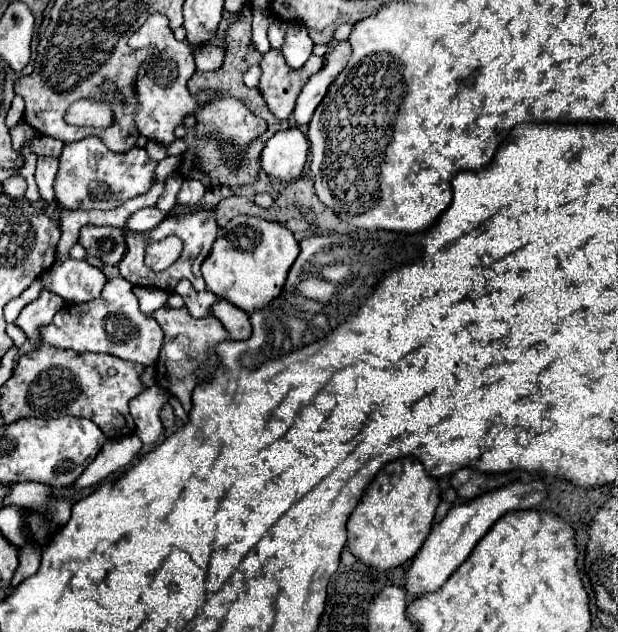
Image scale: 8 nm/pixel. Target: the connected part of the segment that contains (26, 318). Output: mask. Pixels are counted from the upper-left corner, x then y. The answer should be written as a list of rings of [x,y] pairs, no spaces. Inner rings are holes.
[[[40,292],[40,296],[36,300],[32,300],[16,318],[16,326],[20,326],[26,336],[32,342],[40,342],[38,336],[38,328],[42,324],[50,324],[52,318],[56,316],[56,312],[60,312],[60,308],[64,308],[64,302],[60,300],[60,296],[56,296],[54,292]]]

